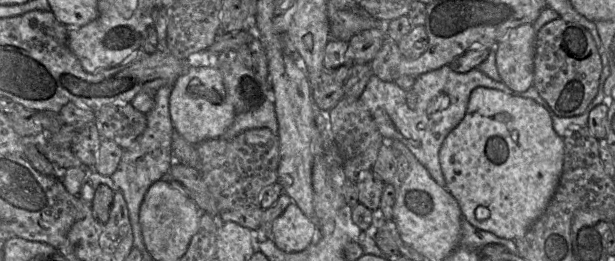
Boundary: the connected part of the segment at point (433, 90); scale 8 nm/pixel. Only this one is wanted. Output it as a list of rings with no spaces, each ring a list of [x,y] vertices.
[[[445,65],[445,66],[443,66],[439,69],[432,70],[430,72],[426,72],[424,74],[421,74],[421,75],[417,76],[412,89],[409,90],[409,91],[405,91],[404,89],[399,87],[395,82],[383,81],[383,80],[381,80],[380,78],[378,78],[377,76],[375,76],[373,74],[370,77],[370,79],[369,79],[364,91],[360,95],[359,99],[367,107],[367,109],[371,113],[377,127],[379,129],[379,132],[381,133],[381,135],[383,137],[385,137],[385,139],[397,139],[400,142],[402,142],[414,154],[414,156],[417,158],[417,160],[427,169],[427,171],[429,172],[431,177],[434,179],[434,181],[438,185],[440,185],[441,187],[446,188],[446,182],[445,182],[445,179],[444,179],[444,176],[443,176],[443,173],[442,173],[442,169],[441,169],[441,166],[440,166],[440,162],[439,162],[440,147],[441,147],[445,137],[459,124],[459,122],[465,116],[466,111],[467,111],[469,98],[470,98],[470,94],[473,91],[473,89],[475,89],[477,87],[481,87],[481,86],[501,90],[501,91],[503,91],[503,92],[505,92],[509,95],[517,95],[517,96],[525,97],[524,95],[518,95],[518,93],[520,93],[520,92],[517,92],[517,91],[514,91],[514,90],[510,89],[507,85],[505,85],[503,83],[503,81],[496,81],[496,80],[493,80],[492,78],[488,77],[483,72],[481,72],[478,68],[471,69],[470,71],[465,72],[465,73],[458,73],[458,72],[453,71],[449,67],[449,65]]]

